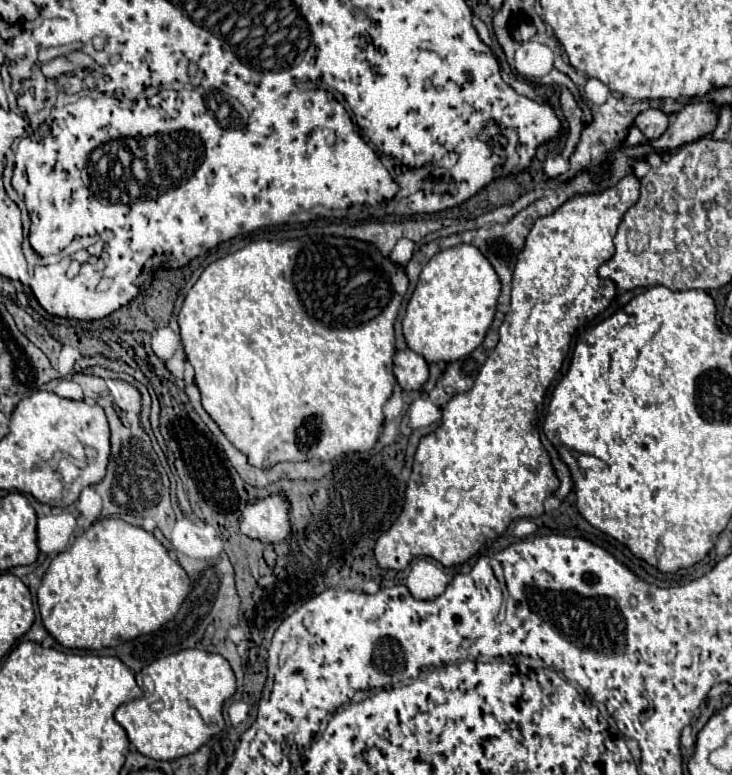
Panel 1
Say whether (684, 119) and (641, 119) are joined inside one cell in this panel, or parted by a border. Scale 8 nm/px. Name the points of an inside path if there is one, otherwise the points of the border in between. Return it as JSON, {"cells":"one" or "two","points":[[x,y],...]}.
{"cells":"two","points":[[646,140],[659,138],[659,136],[661,136],[661,134],[665,132],[670,122],[670,115]]}

